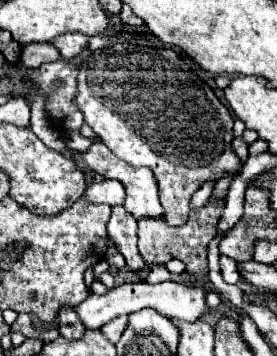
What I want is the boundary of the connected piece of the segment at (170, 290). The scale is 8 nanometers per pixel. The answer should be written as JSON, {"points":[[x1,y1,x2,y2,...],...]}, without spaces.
{"points":[[166,281,166,283,158,283,158,285,124,283,124,285,118,285,118,287,110,289,104,295,90,293,84,303,80,303,80,305,76,305,72,309,82,319,86,329,100,329,102,325,116,319,118,315,134,313,134,311,140,311,144,307,152,307,160,315,166,315,166,317,178,317,178,319,184,319,184,321,196,321,204,311,208,311,204,297,206,297,206,291,202,287,186,287,186,285,176,283,176,281]]}

